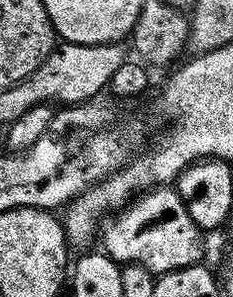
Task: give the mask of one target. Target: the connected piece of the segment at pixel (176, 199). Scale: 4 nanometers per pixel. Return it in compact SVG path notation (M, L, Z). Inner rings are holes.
M154 187L134 198L125 209L113 214L100 233L107 257L119 263L143 265L155 275L199 264L203 230L199 229L174 187Z

